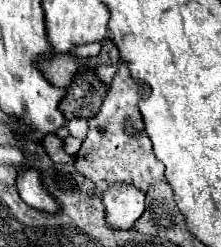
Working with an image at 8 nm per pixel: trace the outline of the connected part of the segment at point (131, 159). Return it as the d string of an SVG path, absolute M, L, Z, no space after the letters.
M120 60L118 72L114 74L106 100L102 104L102 110L98 112L98 116L88 120L90 128L88 128L86 140L82 142L76 154L76 170L96 182L98 194L104 194L110 184L116 184L122 180L134 184L136 188L144 192L152 184L158 184L164 180L164 164L154 156L152 142L144 130L142 114L138 112L138 100L146 96L146 92L148 92L146 84L142 84L140 80L134 80L134 76L130 76L130 68L126 68L126 62Z

